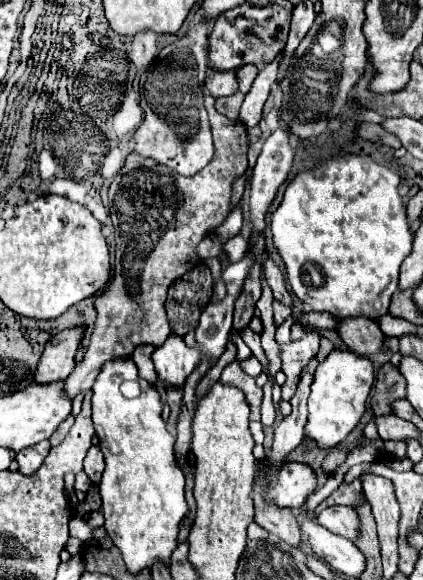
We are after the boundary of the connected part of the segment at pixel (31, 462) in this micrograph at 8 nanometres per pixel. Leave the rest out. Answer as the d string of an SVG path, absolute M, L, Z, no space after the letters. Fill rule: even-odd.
M48 440L40 442L40 444L34 444L32 448L20 450L20 452L16 454L16 460L18 460L18 464L20 464L20 472L22 472L22 474L32 474L32 472L36 472L36 470L42 466L44 458L48 456L48 450L50 450L50 442L48 442Z

